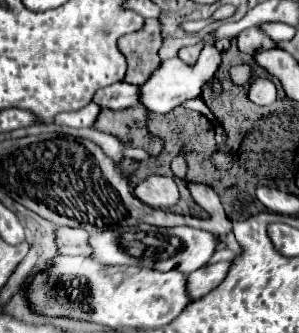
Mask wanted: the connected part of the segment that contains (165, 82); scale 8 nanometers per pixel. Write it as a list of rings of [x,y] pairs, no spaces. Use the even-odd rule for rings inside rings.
[[[206,44],[204,50],[200,52],[200,58],[194,64],[186,64],[180,58],[172,58],[172,60],[164,60],[160,70],[156,70],[152,74],[152,78],[142,84],[142,100],[140,104],[144,104],[150,112],[154,114],[166,114],[170,110],[174,110],[176,106],[182,106],[186,100],[194,100],[202,94],[204,84],[210,84],[216,78],[216,70],[220,66],[220,52],[216,50],[216,46]]]

